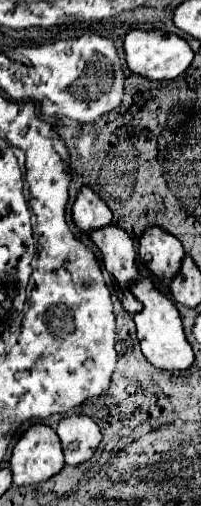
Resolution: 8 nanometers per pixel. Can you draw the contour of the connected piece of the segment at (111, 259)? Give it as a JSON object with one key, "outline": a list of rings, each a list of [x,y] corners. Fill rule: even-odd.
{"outline":[[[115,225],[89,231],[89,237],[101,249],[103,265],[115,277],[115,281],[119,285],[117,295],[119,295],[119,301],[123,303],[123,307],[129,313],[141,311],[141,303],[129,291],[129,283],[135,281],[139,275],[137,265],[135,265],[137,251],[135,251],[133,239],[121,227],[115,227]]]}

